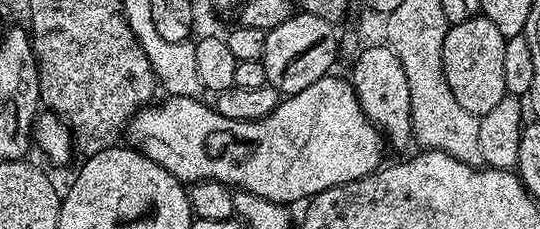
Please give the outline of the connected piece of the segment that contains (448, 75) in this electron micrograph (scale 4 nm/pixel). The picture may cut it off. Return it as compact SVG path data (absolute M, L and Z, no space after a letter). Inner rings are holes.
M482 17L448 26L443 46L445 81L449 81L449 89L453 89L453 97L457 97L457 105L461 105L461 109L469 109L469 113L481 116L508 98L504 76L506 44L501 29Z

